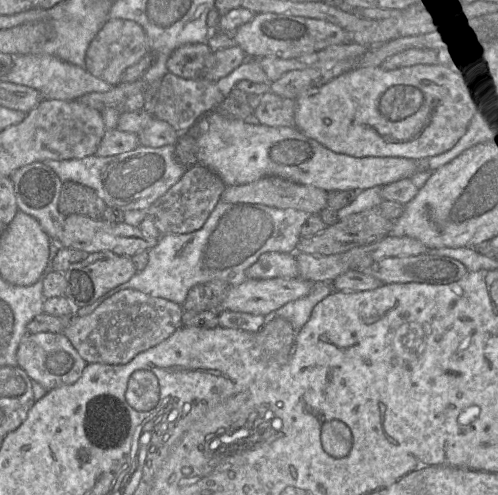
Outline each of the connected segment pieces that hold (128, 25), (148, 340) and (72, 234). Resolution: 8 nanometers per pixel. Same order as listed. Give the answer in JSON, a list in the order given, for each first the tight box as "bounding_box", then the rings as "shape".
[{"bounding_box":[85,19,148,86],"shape":[[[108,19],[90,42],[85,53],[85,69],[93,76],[114,86],[123,72],[148,53],[148,40],[143,28],[132,20]]]},{"bounding_box":[63,289,183,364],"shape":[[[123,289],[103,301],[91,314],[87,316],[72,315],[63,334],[88,364],[126,364],[139,353],[169,338],[182,325],[183,312],[182,305],[170,300],[150,296],[135,289]]]},{"bounding_box":[59,215,159,257],"shape":[[[84,215],[65,217],[59,246],[84,251],[88,254],[110,251],[117,255],[132,257],[141,251],[149,251],[157,245],[159,239],[144,235],[139,227],[123,223],[111,224],[104,220],[93,220]]]}]

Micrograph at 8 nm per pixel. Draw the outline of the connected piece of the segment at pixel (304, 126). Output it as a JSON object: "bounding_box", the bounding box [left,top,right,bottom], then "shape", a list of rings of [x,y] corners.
{"bounding_box":[295,63,476,160],"shape":[[[446,63],[394,70],[355,67],[303,92],[295,101],[295,127],[336,153],[419,160],[450,150],[466,133],[476,91],[466,76]]]}

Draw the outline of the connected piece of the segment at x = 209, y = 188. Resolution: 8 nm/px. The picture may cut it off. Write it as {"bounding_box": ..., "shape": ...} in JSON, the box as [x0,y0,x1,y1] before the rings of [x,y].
{"bounding_box":[146,163,226,236],"shape":[[[197,163],[187,168],[181,179],[158,198],[146,212],[161,236],[194,232],[203,227],[225,189],[226,185],[218,175]]]}

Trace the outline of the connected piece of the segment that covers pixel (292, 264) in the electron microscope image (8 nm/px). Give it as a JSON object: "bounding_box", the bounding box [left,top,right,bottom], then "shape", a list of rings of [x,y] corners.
{"bounding_box":[245,252,298,279],"shape":[[[267,252],[245,272],[248,279],[298,278],[296,253]]]}

